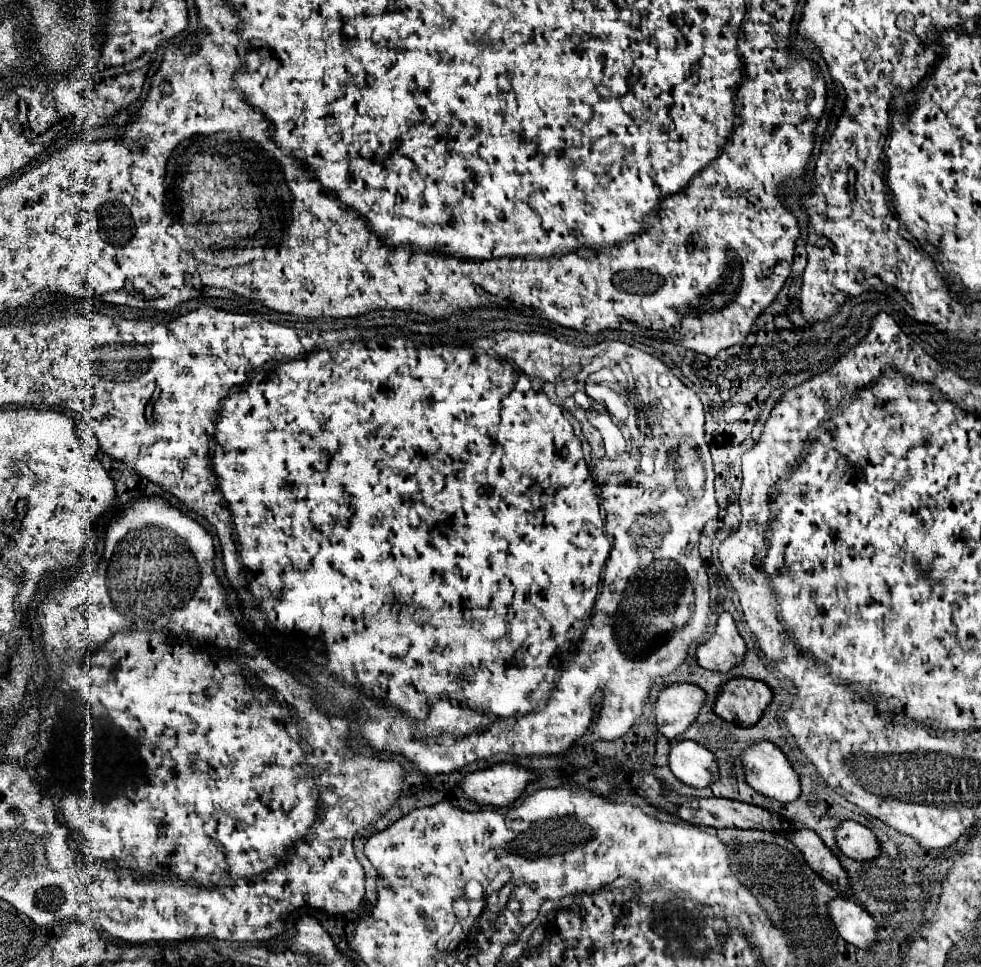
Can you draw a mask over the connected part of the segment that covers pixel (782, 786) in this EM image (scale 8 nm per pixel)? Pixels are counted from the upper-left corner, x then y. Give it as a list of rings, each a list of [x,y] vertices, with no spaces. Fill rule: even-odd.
[[[758,741],[740,753],[746,785],[758,793],[790,803],[800,795],[800,781],[784,753],[770,741]]]

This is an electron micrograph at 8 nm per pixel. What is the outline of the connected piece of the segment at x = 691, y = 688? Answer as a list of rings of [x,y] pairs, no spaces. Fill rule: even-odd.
[[[672,683],[664,687],[654,701],[656,729],[664,737],[674,739],[698,717],[704,697],[706,693],[690,683]]]

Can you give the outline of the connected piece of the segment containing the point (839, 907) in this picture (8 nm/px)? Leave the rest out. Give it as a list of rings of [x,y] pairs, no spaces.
[[[838,895],[828,901],[828,915],[844,941],[862,949],[868,949],[876,941],[876,923],[852,899]]]

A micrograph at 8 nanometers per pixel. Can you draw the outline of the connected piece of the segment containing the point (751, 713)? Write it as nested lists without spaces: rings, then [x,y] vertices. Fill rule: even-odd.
[[[734,677],[722,685],[712,711],[730,723],[754,725],[770,699],[772,691],[766,683],[746,677]]]

